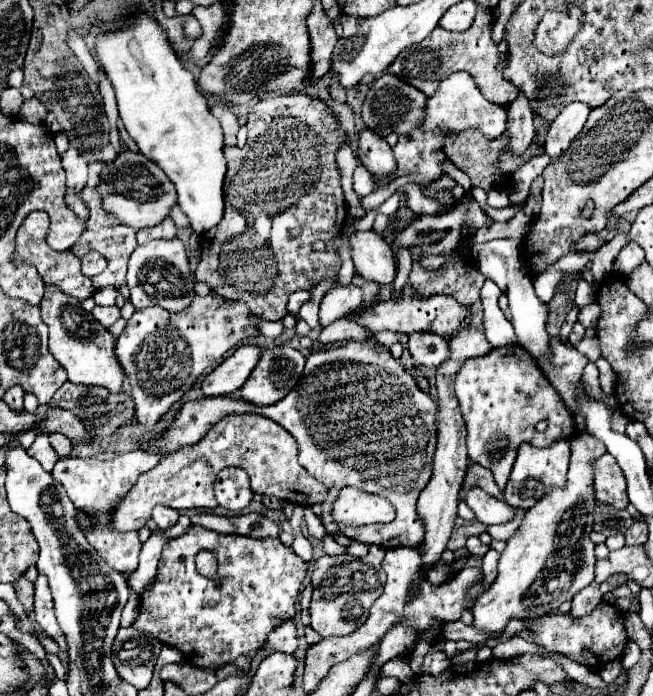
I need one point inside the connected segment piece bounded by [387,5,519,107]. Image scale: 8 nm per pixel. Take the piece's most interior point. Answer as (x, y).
(444, 52)

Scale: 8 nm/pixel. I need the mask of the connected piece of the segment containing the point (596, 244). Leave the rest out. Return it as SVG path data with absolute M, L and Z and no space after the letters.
M585 235L583 239L579 239L575 243L575 251L583 251L583 253L593 253L601 247L603 243L597 239L597 235Z

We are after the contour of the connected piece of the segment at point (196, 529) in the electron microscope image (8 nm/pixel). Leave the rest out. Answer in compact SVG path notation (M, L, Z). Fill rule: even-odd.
M192 525L188 532L177 539L169 539L167 547L163 547L157 579L153 587L143 593L141 611L133 627L157 637L165 645L179 649L183 653L185 663L201 669L223 667L227 663L233 663L241 655L253 659L273 629L297 617L299 591L305 575L307 575L307 563L301 557L297 557L291 547L285 547L279 539L253 539L236 534L223 535L199 525ZM206 549L215 553L219 559L217 581L205 579L203 575L197 573L195 555Z

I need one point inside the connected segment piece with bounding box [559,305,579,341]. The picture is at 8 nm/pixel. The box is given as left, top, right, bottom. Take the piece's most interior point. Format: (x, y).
(572, 317)

